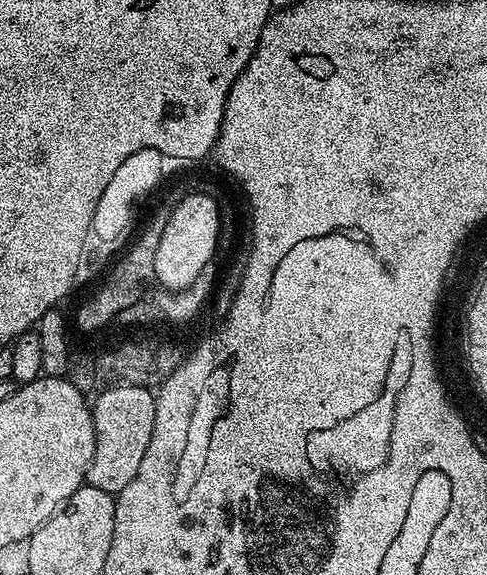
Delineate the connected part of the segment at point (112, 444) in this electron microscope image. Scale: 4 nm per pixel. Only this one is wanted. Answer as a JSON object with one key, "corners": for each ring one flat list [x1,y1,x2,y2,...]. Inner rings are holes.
{"corners":[[111,384,94,395,91,419,95,429,93,460,87,469,86,485,101,488,112,496,118,494,137,476,145,448,149,448,149,436,153,436,155,419,155,394,145,386]]}

